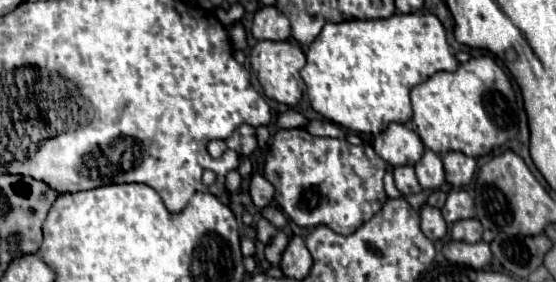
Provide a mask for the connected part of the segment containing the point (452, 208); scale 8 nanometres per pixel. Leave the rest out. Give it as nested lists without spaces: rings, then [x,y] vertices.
[[[463,189],[461,191],[451,191],[447,195],[447,201],[445,201],[441,213],[443,213],[443,219],[447,223],[455,223],[459,219],[473,217],[473,199],[471,199],[471,195]]]

